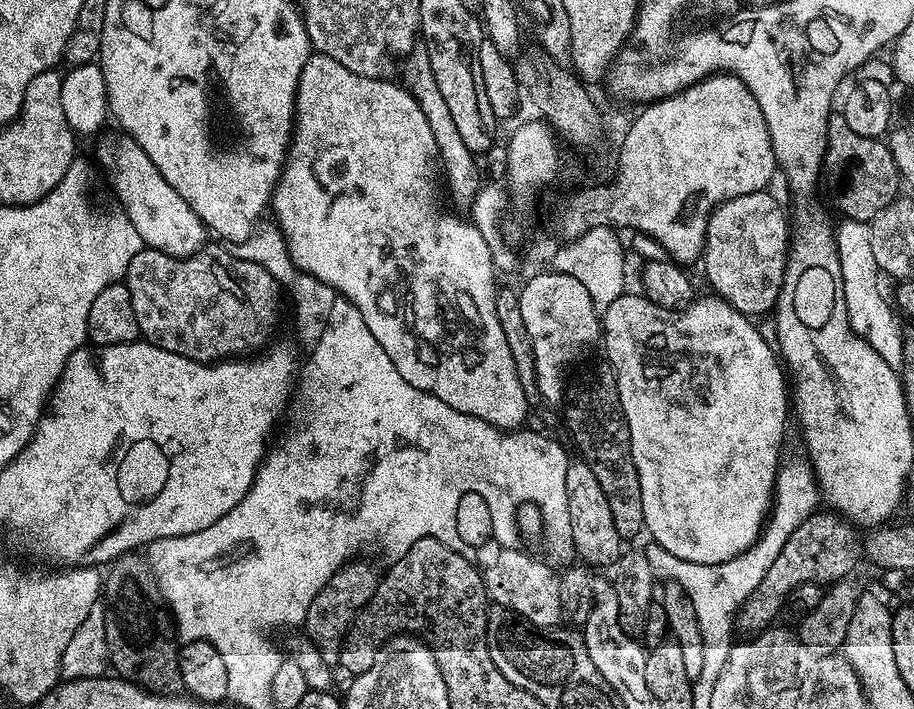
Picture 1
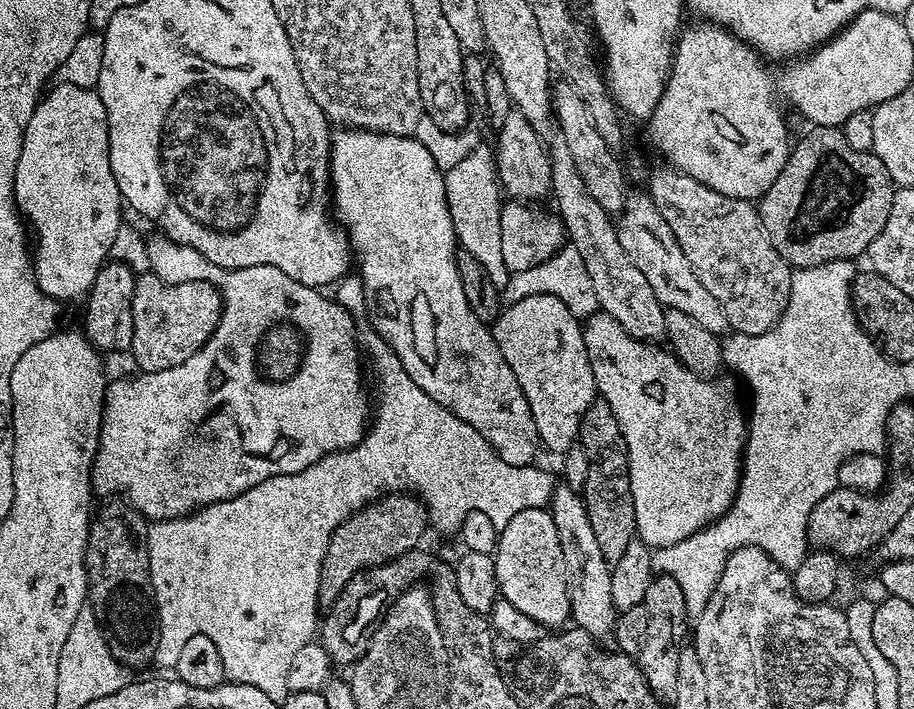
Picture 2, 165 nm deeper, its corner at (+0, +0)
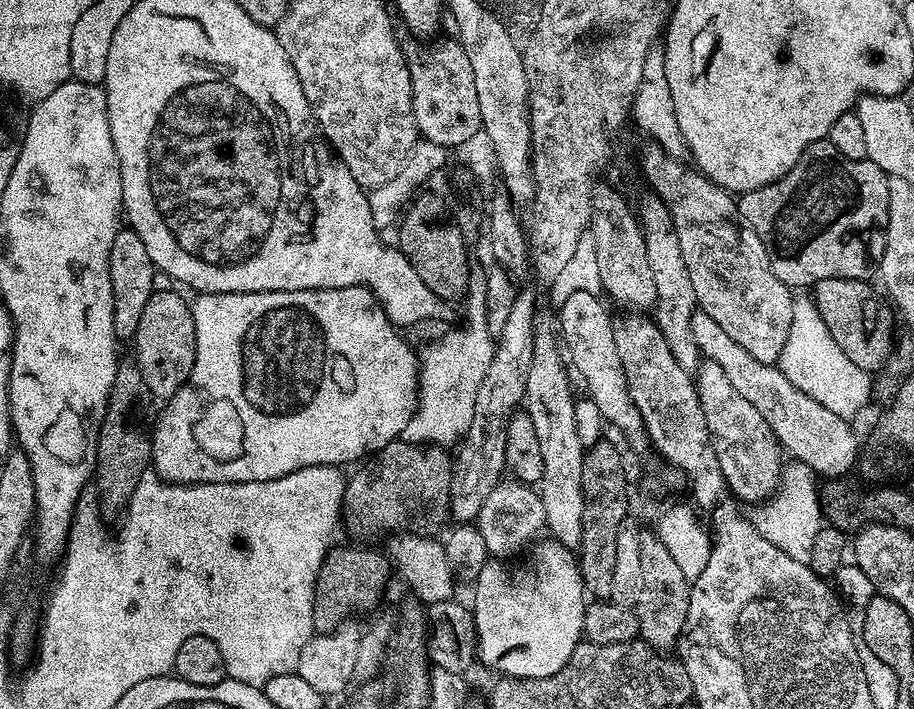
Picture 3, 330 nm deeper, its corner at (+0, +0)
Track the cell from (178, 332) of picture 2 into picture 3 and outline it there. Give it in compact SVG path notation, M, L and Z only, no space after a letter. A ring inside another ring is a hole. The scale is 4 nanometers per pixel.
M153 291L150 302L146 302L146 310L142 310L134 337L134 363L146 382L146 390L160 402L167 402L188 381L190 370L194 370L198 320L192 317L191 306L180 295L179 291Z

